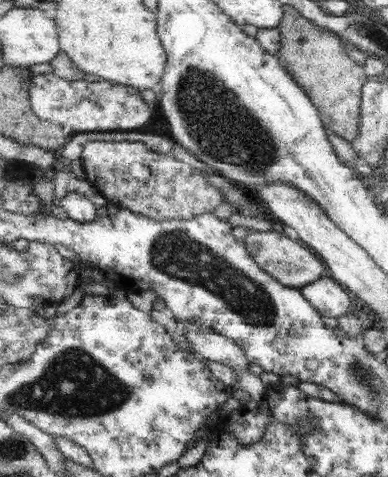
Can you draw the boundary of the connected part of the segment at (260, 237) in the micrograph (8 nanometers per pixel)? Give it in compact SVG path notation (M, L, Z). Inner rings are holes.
M249 229L244 236L244 241L247 250L251 256L254 256L255 262L281 284L290 285L291 288L300 289L308 284L313 284L323 276L323 272L328 270L328 266L325 266L323 260L317 254L313 254L311 247L307 248L299 242L293 242L293 238L289 238L287 230L281 234L281 229L265 232Z

